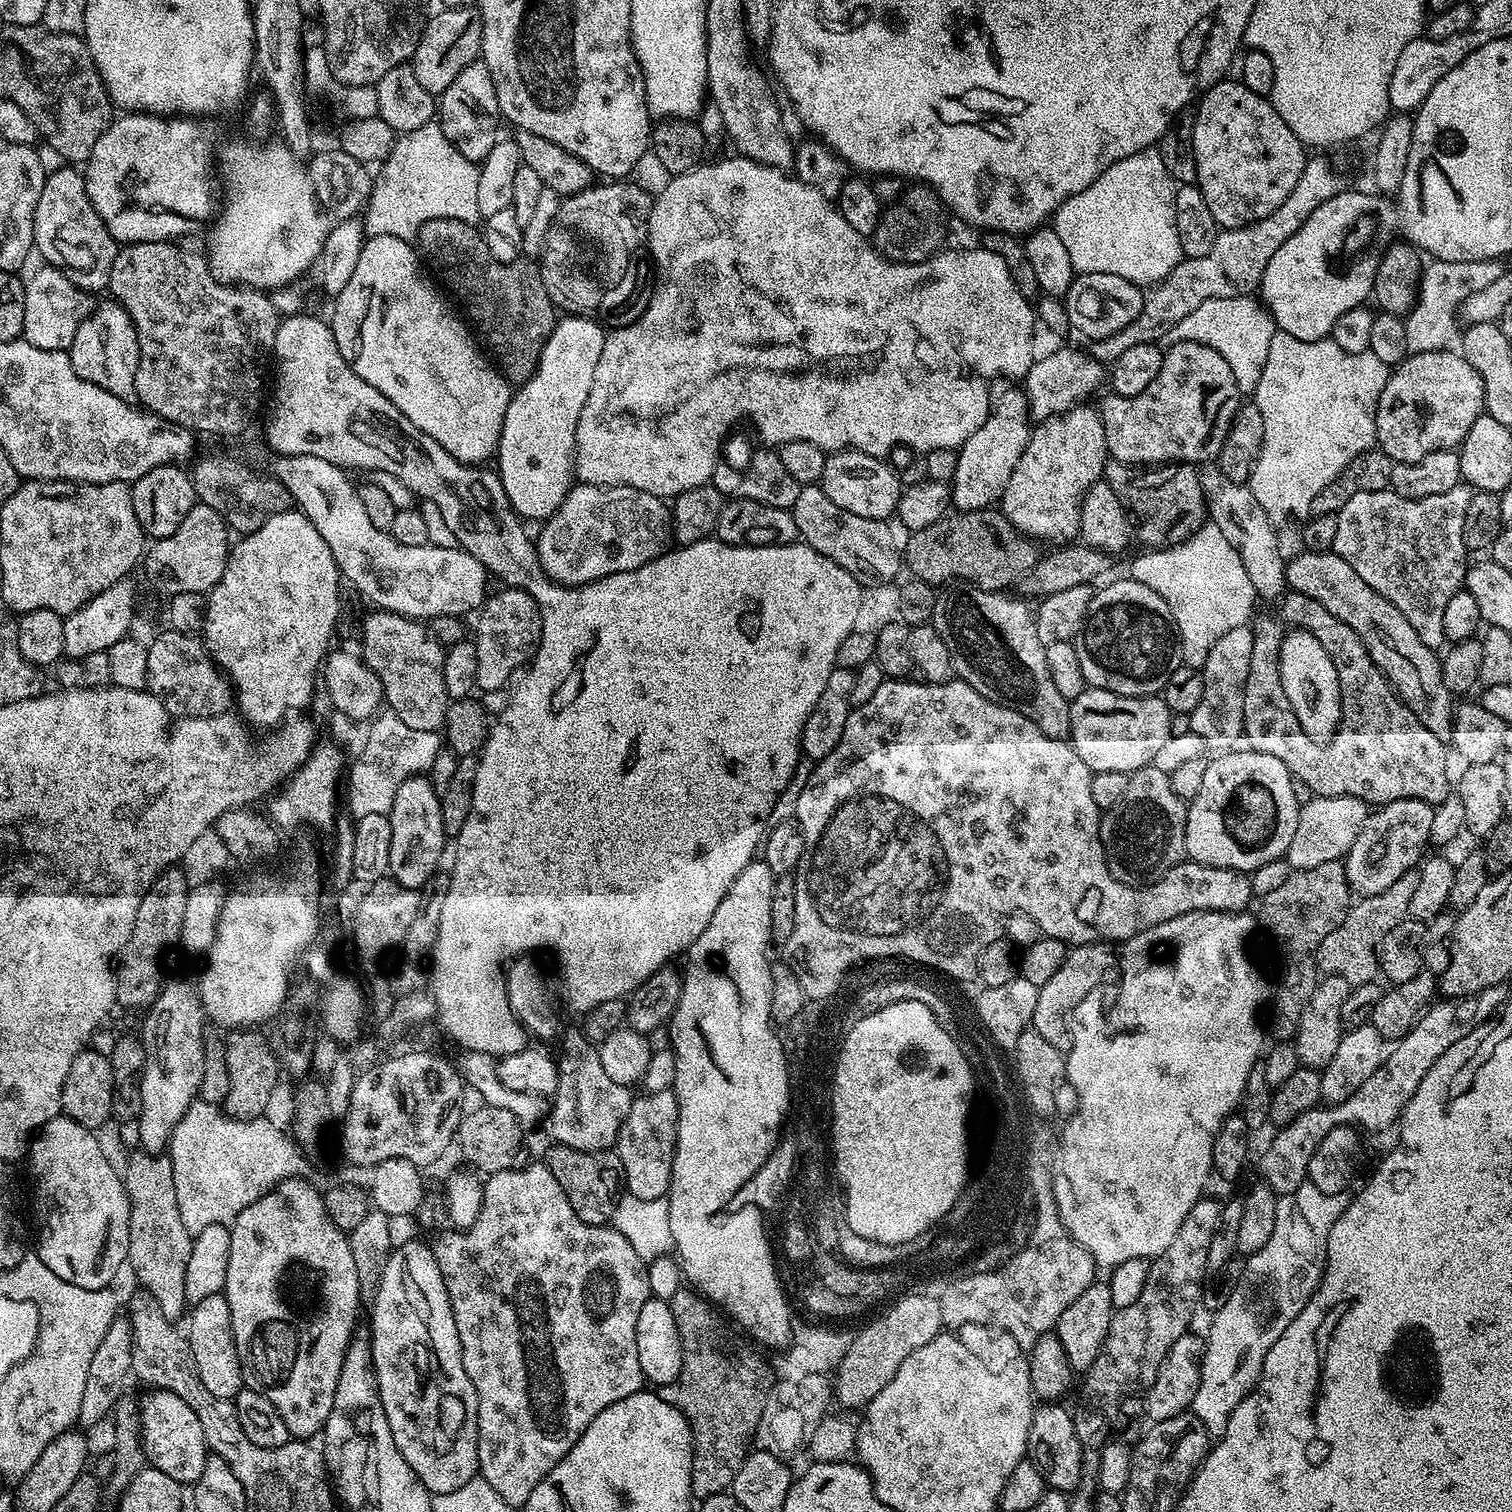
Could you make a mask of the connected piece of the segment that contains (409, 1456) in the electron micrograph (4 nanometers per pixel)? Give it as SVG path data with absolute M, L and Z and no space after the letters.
M420 1243L393 1247L381 1274L377 1296L370 1307L370 1335L378 1390L386 1410L386 1422L390 1422L390 1434L394 1434L394 1446L398 1446L402 1458L406 1458L410 1470L414 1470L422 1486L437 1496L450 1494L450 1490L462 1490L462 1486L466 1486L466 1482L470 1482L480 1471L478 1394L474 1390L474 1382L470 1382L466 1374L466 1366L462 1366L458 1326L454 1326L454 1314L446 1294L442 1270L438 1270L431 1247Z

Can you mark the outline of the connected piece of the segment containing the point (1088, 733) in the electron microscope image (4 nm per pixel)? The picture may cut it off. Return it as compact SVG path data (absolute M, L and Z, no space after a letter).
M1088 686L1070 702L1070 743L1093 772L1118 770L1131 774L1149 767L1157 751L1173 736L1173 715L1159 695L1116 696Z

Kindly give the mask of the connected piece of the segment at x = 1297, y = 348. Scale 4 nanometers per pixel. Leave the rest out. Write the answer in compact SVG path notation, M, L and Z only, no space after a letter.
M1276 331L1254 393L1254 403L1262 410L1262 422L1266 422L1266 434L1247 483L1254 498L1258 498L1258 506L1262 506L1273 525L1281 526L1287 520L1307 521L1312 516L1312 503L1319 492L1330 486L1358 454L1376 444L1376 402L1370 396L1368 400L1368 388L1373 397L1380 396L1389 375L1390 365L1368 352L1346 354L1346 350L1330 338L1302 342L1290 334Z

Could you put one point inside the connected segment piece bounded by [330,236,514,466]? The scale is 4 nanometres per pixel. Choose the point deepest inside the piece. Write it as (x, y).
(393, 329)

